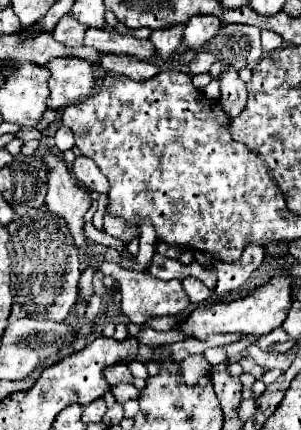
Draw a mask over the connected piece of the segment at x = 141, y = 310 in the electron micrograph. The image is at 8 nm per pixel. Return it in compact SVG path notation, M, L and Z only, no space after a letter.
M104 261L100 265L100 269L104 275L110 275L116 279L116 283L120 285L120 293L122 293L122 313L130 319L130 321L148 321L150 317L162 317L162 315L176 315L182 313L184 309L188 309L190 299L182 287L182 281L160 281L156 277L148 277L148 271L128 271L122 269L118 263L108 263Z

